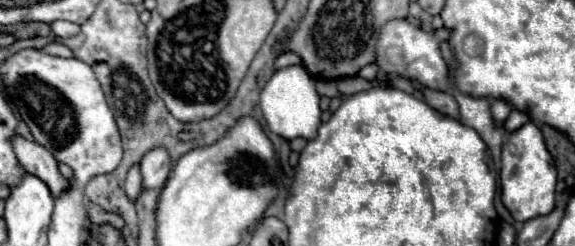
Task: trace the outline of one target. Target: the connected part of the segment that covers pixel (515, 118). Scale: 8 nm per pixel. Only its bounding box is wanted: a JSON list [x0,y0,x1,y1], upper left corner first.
[505,108,529,132]

